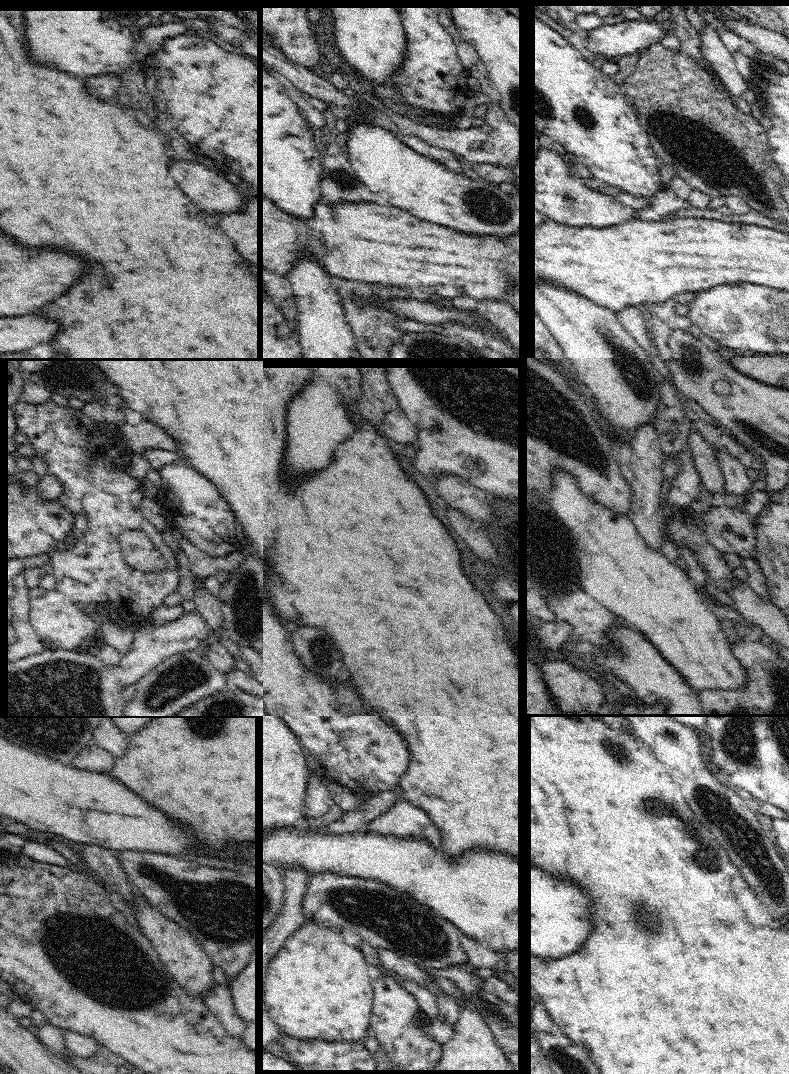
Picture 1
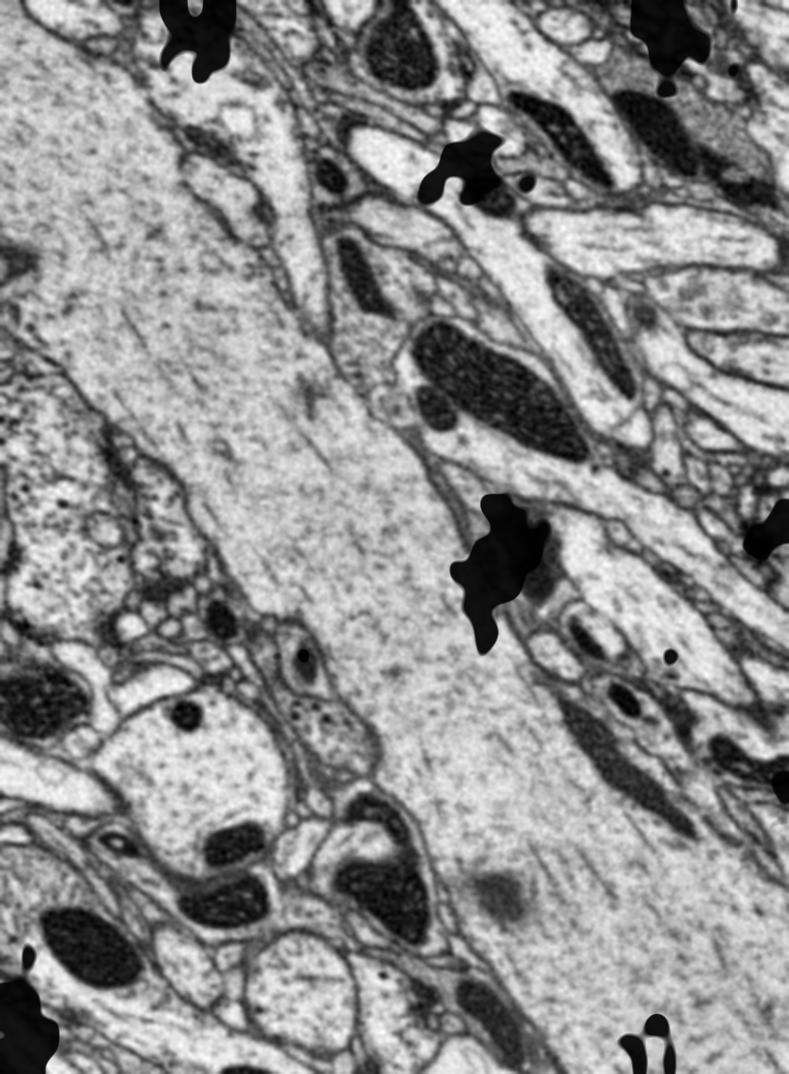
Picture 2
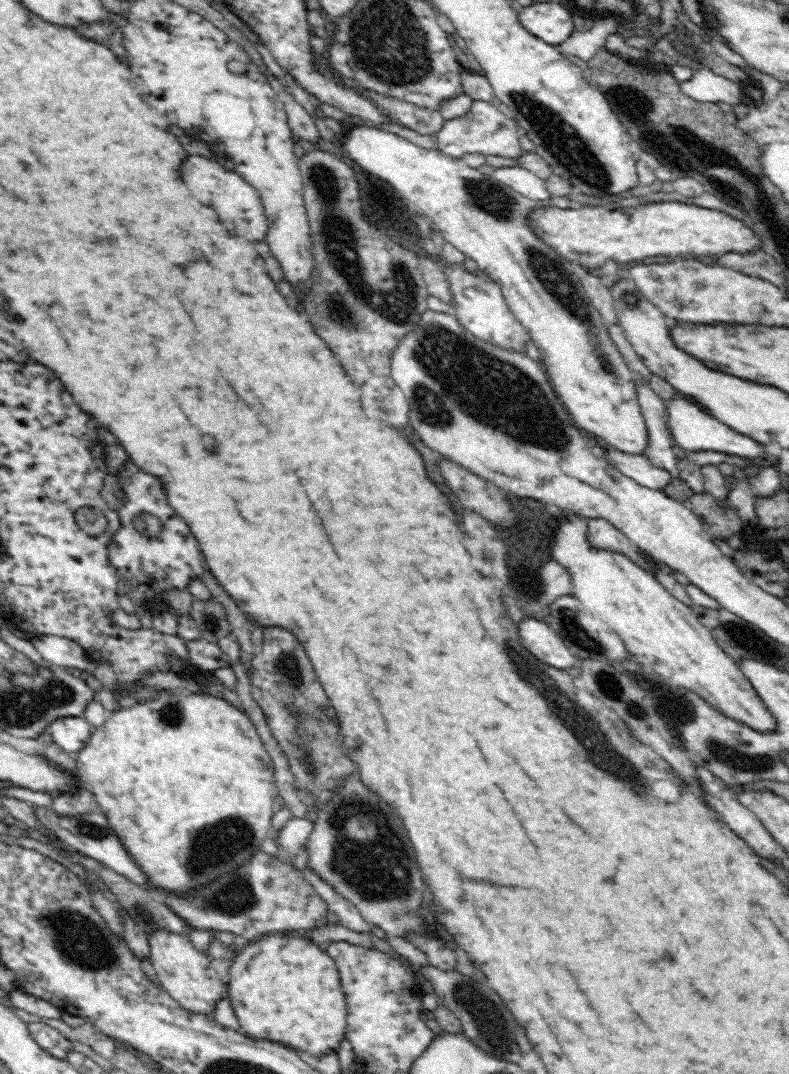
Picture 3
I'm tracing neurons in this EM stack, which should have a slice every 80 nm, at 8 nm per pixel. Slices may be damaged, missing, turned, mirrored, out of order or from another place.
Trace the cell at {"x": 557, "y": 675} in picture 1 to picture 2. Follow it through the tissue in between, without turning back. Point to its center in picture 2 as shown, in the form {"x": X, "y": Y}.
{"x": 552, "y": 653}

